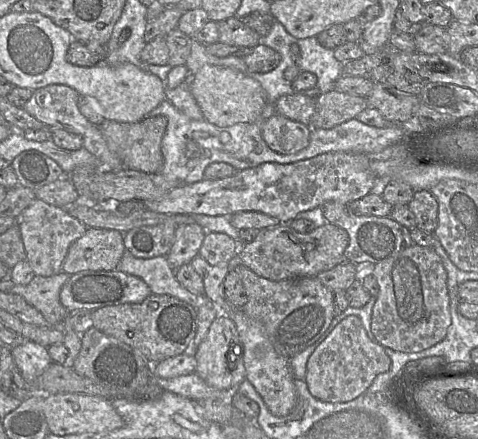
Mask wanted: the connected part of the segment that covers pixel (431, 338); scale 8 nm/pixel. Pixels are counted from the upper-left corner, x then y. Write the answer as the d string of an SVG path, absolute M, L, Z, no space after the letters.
M412 244L375 265L358 266L361 274L371 271L379 285L371 319L372 333L378 343L409 353L430 348L445 338L452 322L447 272L433 247Z

